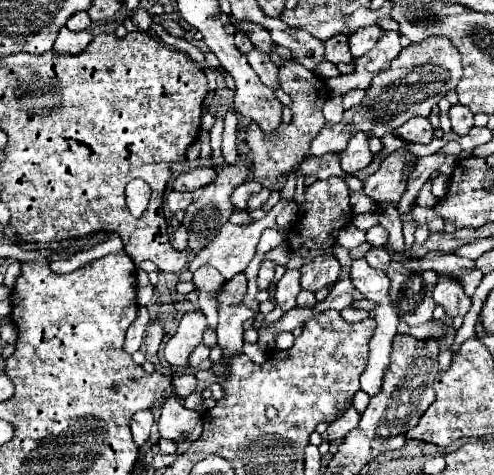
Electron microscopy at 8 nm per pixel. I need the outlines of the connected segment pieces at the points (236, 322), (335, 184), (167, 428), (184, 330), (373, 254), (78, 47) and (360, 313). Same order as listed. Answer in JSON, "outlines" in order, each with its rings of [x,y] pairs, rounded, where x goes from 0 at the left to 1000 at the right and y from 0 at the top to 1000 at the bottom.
{"outlines":[[[[445,642],[441,646],[441,726],[453,735],[449,756],[466,756],[490,743],[490,701],[494,676],[514,667],[522,655],[498,642]]],[[[668,373],[668,377],[644,377],[615,402],[615,453],[603,461],[603,491],[607,495],[583,495],[583,520],[591,533],[603,533],[615,554],[607,562],[607,600],[611,608],[644,613],[652,604],[676,600],[688,583],[688,554],[672,533],[672,520],[680,512],[680,495],[692,478],[700,478],[713,461],[713,440],[704,427],[704,389],[692,373]]],[[[340,836],[320,882],[320,907],[324,920],[356,928],[356,958],[368,958],[409,916],[409,874]]],[[[409,655],[377,659],[360,684],[360,697],[340,714],[332,731],[332,752],[348,773],[377,773],[385,743],[409,722],[409,701],[417,693],[417,667]]],[[[753,520],[753,524],[737,537],[737,545],[745,549],[745,558],[749,558],[749,562],[769,566],[769,571],[781,571],[781,566],[785,566],[785,558],[789,558],[789,549],[794,549],[781,524],[761,524],[761,520]]],[[[121,61],[121,74],[109,91],[109,107],[121,107],[121,112],[166,112],[178,91],[190,82],[190,74],[182,65],[166,65],[166,69],[150,69],[142,61]]],[[[704,646],[704,651],[692,651],[688,655],[688,663],[700,672],[700,676],[733,676],[733,672],[741,672],[745,667],[745,655],[737,655],[737,651],[721,651],[721,646]]]]}

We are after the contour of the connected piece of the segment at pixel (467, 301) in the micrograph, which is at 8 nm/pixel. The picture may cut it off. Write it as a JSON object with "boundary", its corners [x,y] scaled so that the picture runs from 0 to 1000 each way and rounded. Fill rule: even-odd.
{"boundary":[[[891,583],[874,621],[883,638],[899,642],[903,663],[911,667],[923,667],[923,663],[939,667],[955,646],[955,629],[939,617],[935,596],[919,592],[915,583]]]}

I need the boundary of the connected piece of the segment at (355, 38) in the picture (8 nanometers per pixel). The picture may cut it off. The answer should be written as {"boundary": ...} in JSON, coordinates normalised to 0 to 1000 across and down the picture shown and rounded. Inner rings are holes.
{"boundary":[[[749,53],[741,61],[725,61],[721,69],[713,69],[709,74],[709,107],[713,107],[713,116],[729,120],[729,116],[745,112],[761,95],[765,78],[773,78],[773,69],[777,65],[765,53]]]}

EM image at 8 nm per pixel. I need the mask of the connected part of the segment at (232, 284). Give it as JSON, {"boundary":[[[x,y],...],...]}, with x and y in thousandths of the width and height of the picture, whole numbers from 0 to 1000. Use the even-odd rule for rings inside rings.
{"boundary":[[[482,575],[466,592],[453,596],[453,604],[441,621],[441,634],[445,638],[474,638],[474,634],[490,629],[494,621],[498,621],[498,579]]]}

